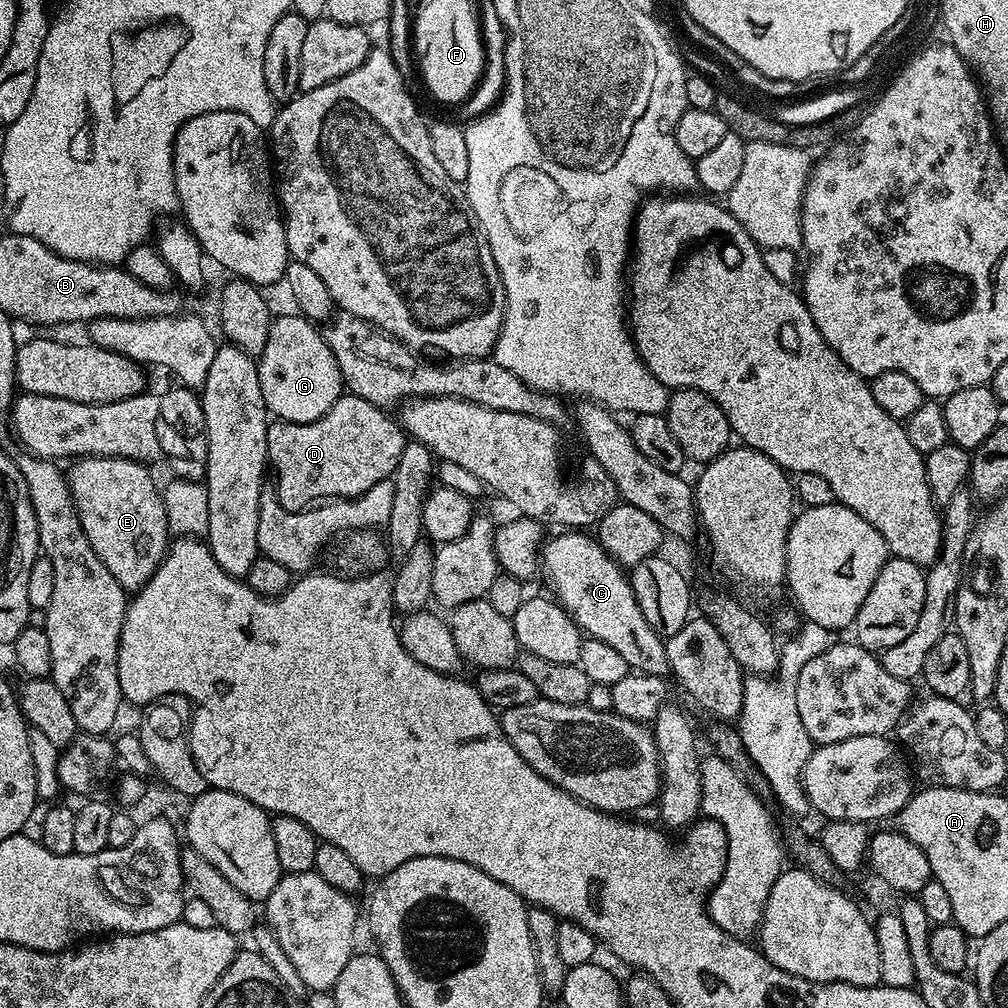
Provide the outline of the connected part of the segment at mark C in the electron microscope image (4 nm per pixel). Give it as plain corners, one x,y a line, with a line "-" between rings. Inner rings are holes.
564,530
559,534
561,536
541,547
538,557
539,571
542,576
544,572
547,591
556,603
568,612
585,637
606,642
606,646
621,654
633,671
669,677
667,645
646,622
638,598
634,598
629,573
616,563
595,535
588,536
592,534
584,530

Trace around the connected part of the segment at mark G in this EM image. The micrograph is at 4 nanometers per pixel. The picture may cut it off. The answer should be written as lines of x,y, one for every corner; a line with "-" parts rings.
301,314
294,316
277,315
272,321
266,346
261,350
256,369
258,370
258,382
262,382
262,398
266,402
269,413
276,420
289,420
295,424
314,422
338,402
338,398
345,395
344,379
338,370
338,362
325,342
321,329
315,323

